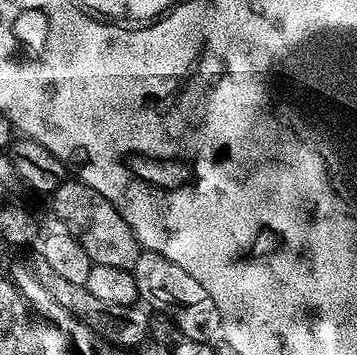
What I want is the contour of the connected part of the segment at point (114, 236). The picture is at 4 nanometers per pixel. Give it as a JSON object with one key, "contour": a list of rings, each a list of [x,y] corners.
{"contour":[[[67,179],[60,183],[60,187],[56,187],[52,201],[55,215],[62,220],[61,228],[71,233],[80,243],[80,247],[88,251],[90,261],[104,267],[133,270],[140,252],[136,235],[132,227],[124,223],[124,215],[120,215],[120,211],[116,211],[116,207],[112,207],[112,203],[108,203],[108,199],[100,195],[100,191],[88,187],[88,183],[83,181]]]}

